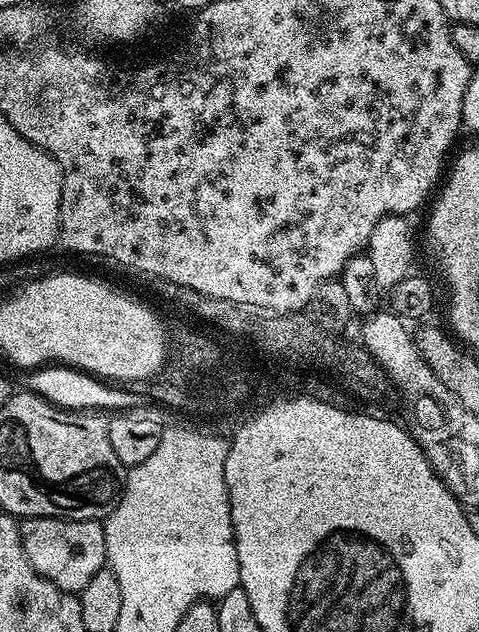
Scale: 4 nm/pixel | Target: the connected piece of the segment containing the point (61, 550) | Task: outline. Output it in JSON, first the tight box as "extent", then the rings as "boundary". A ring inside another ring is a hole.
{"extent":[21,517,107,593],"boundary":[[[41,517],[40,519],[27,519],[21,527],[23,533],[23,548],[29,557],[29,565],[41,577],[53,581],[62,591],[78,593],[93,581],[93,577],[99,571],[104,570],[107,563],[107,546],[105,545],[105,533],[103,523],[97,519],[50,519]]]}

